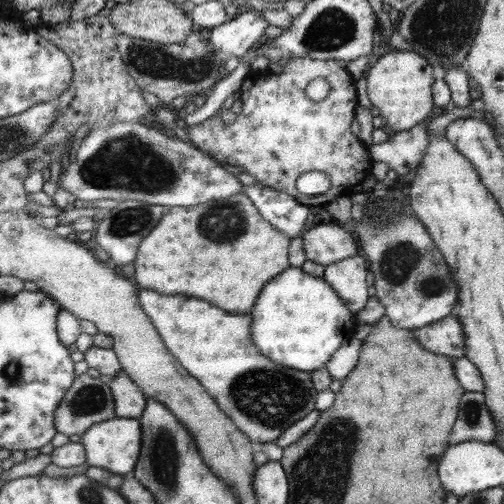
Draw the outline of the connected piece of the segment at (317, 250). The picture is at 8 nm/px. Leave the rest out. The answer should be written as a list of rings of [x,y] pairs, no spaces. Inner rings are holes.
[[[338,222],[304,228],[300,232],[300,238],[304,242],[306,258],[325,267],[352,258],[358,252],[354,234],[346,232],[344,225]]]

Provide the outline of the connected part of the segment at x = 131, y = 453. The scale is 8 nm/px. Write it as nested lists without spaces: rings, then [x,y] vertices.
[[[118,418],[104,420],[88,428],[81,436],[85,448],[86,462],[89,466],[98,466],[108,472],[131,476],[143,448],[143,429],[136,418]]]

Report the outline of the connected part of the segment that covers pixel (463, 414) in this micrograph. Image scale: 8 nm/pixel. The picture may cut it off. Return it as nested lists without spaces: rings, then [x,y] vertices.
[[[465,391],[460,400],[456,432],[452,432],[451,436],[452,444],[474,441],[492,443],[497,433],[484,393]]]

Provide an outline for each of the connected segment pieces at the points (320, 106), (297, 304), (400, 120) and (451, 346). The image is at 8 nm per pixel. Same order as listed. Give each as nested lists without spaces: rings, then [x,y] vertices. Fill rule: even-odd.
[[[292,57],[280,71],[260,71],[254,84],[245,84],[239,88],[240,106],[238,117],[232,124],[224,124],[218,117],[208,118],[200,125],[188,127],[188,138],[195,148],[212,155],[222,163],[239,166],[244,173],[252,175],[264,186],[280,192],[286,192],[293,196],[300,204],[309,207],[318,207],[335,201],[348,186],[360,186],[370,173],[370,156],[366,162],[366,148],[350,132],[350,126],[354,122],[354,108],[356,108],[356,92],[354,92],[354,80],[348,72],[344,72],[335,60],[316,59],[314,57]],[[316,78],[324,78],[330,84],[330,91],[326,98],[320,102],[314,102],[308,98],[306,86]],[[306,172],[322,172],[328,176],[331,186],[324,194],[308,196],[302,194],[296,188],[296,180]]]
[[[300,267],[287,268],[272,284],[260,291],[252,316],[252,340],[272,362],[302,372],[325,368],[332,355],[354,334],[356,320],[343,298],[323,277],[315,277]]]
[[[387,49],[374,66],[366,70],[366,88],[368,98],[374,109],[380,110],[390,133],[408,131],[428,118],[434,101],[434,68],[414,51]]]
[[[451,314],[427,327],[412,329],[416,340],[428,350],[451,358],[462,358],[466,354],[466,335],[460,320]]]

